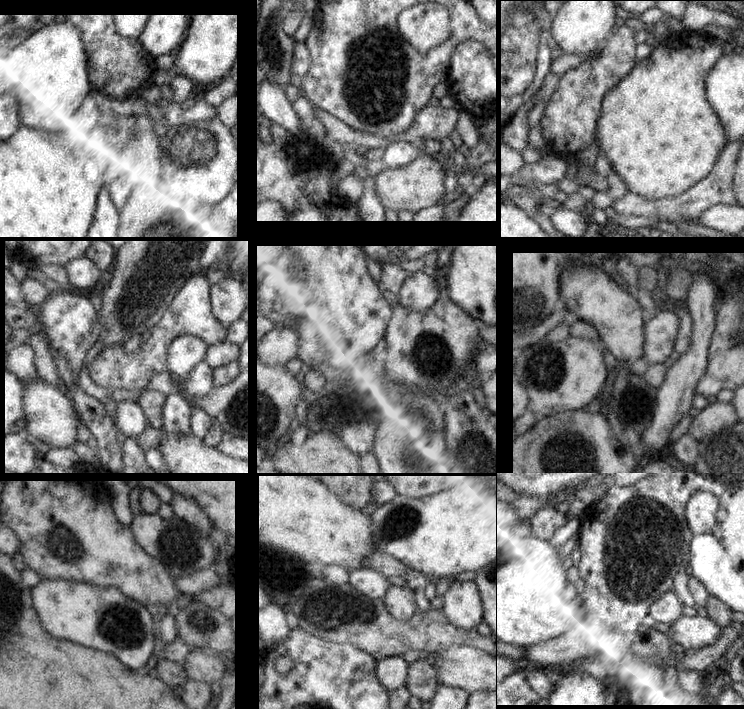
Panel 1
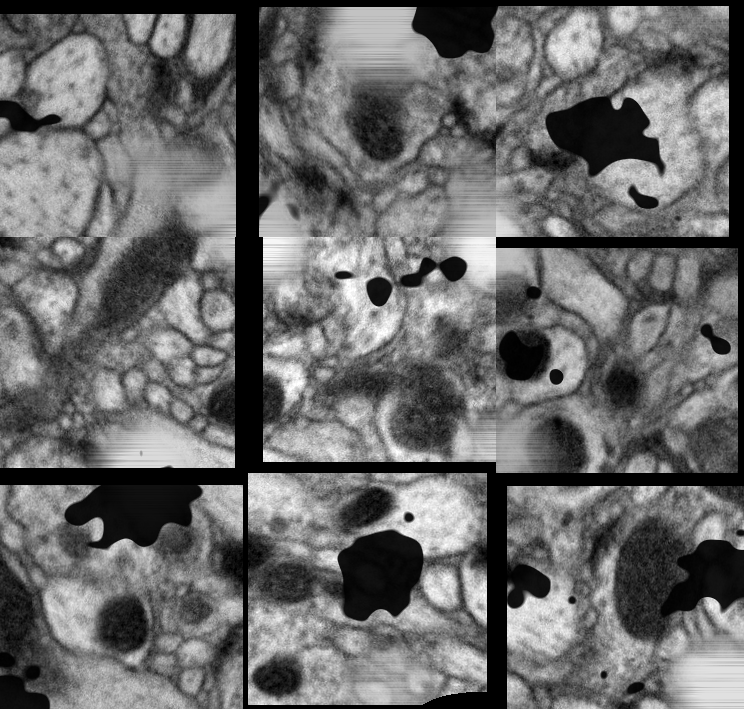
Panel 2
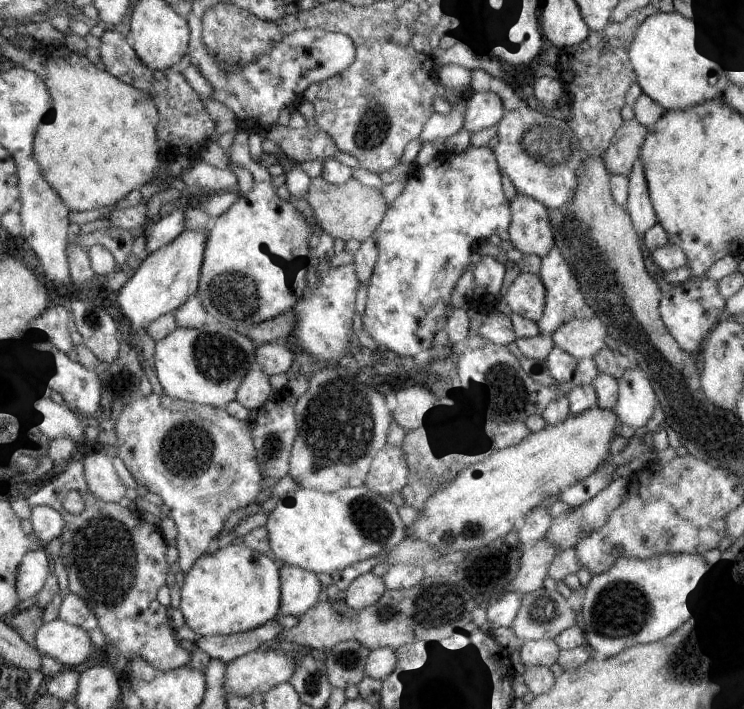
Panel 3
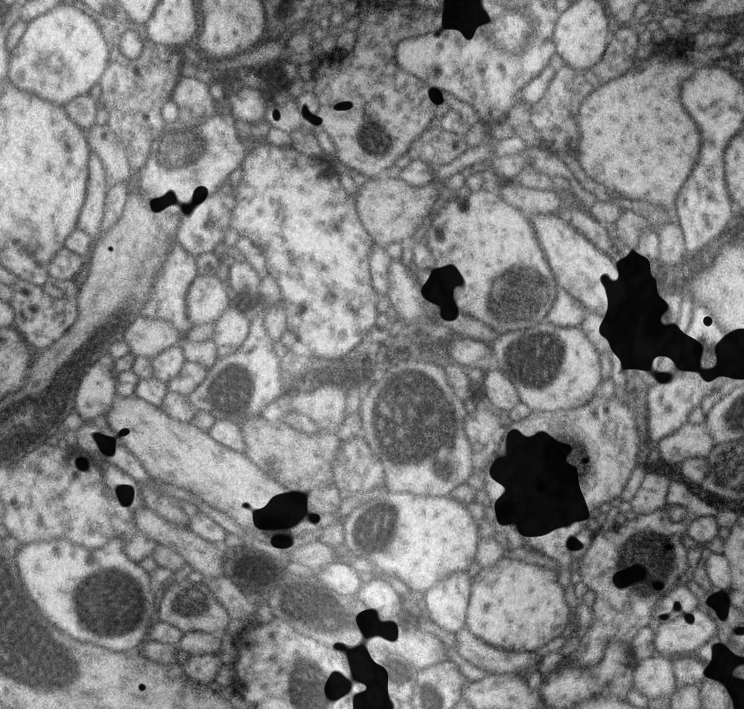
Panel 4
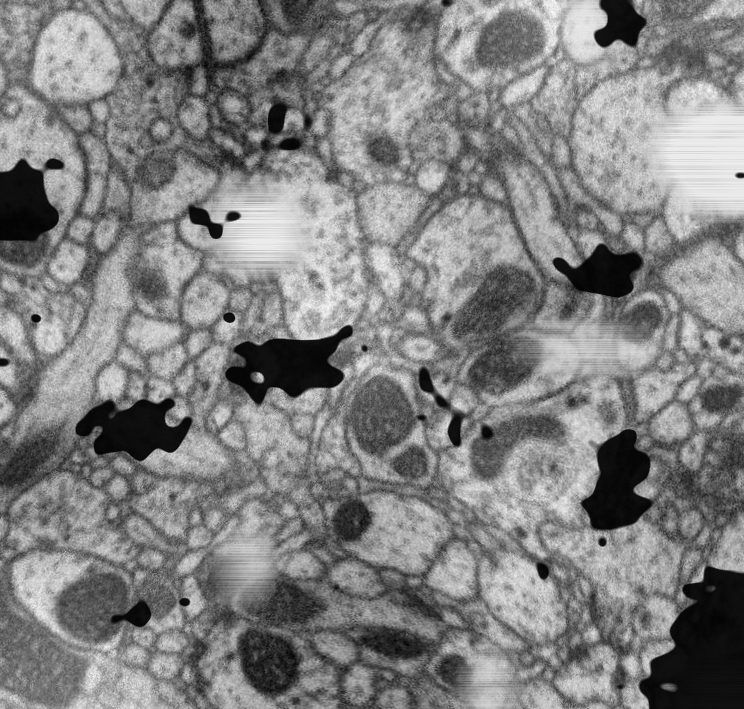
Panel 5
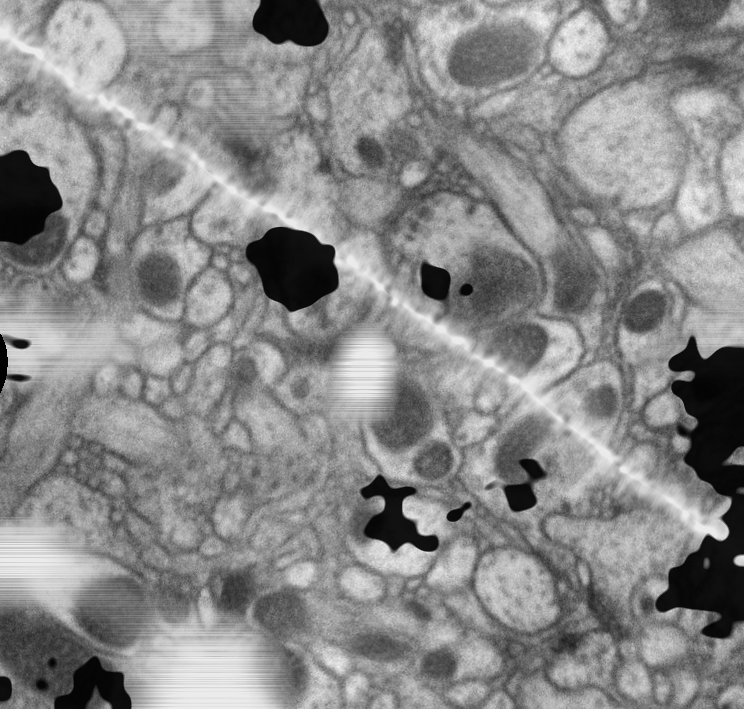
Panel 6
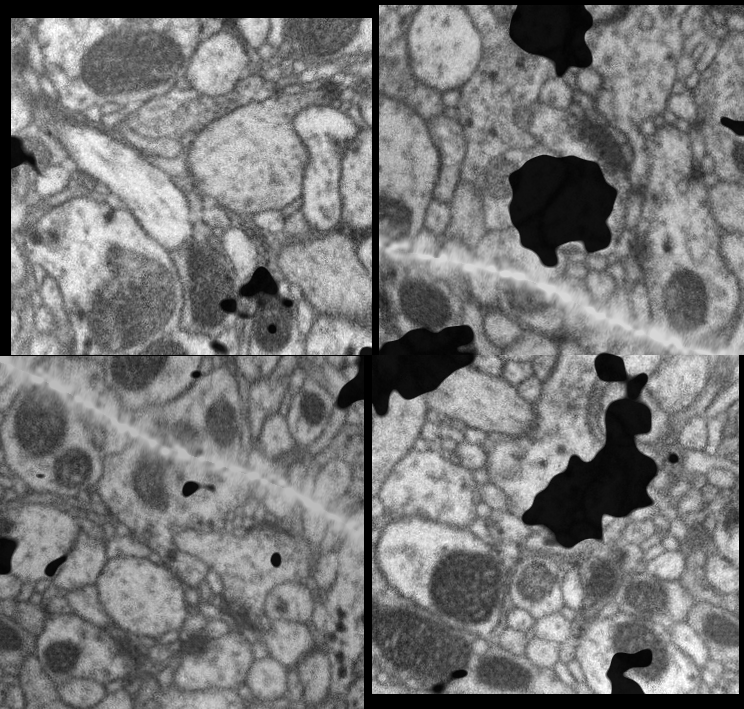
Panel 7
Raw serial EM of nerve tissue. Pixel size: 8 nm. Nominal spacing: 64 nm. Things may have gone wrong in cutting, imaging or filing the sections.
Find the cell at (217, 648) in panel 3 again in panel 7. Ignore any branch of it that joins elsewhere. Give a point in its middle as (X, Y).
(84, 602)

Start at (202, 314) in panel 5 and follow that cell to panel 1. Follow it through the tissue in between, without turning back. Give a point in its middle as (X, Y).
(229, 296)

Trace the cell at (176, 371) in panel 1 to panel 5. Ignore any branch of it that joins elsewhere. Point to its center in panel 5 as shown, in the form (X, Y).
(148, 336)

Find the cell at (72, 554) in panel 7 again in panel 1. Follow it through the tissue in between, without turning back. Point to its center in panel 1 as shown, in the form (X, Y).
(463, 603)

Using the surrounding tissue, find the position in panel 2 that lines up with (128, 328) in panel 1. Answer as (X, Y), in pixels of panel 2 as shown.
(112, 310)

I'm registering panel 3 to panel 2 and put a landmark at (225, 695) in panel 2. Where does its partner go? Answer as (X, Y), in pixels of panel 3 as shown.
(500, 702)

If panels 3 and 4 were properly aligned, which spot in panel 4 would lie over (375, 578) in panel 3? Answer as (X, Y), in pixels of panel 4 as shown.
(374, 586)

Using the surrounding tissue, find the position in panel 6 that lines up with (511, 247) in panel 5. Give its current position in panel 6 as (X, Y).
(501, 237)

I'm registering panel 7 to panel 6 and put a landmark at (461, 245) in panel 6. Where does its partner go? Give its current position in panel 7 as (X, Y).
(101, 254)

